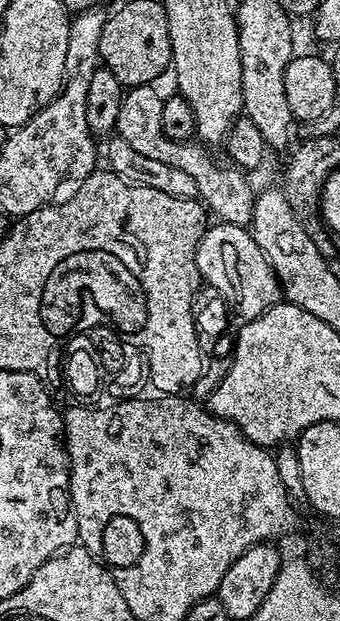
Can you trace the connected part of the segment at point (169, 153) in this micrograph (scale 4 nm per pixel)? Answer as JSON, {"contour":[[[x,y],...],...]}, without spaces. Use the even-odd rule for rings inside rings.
{"contour":[[[133,85],[125,92],[122,107],[118,111],[115,136],[130,143],[130,147],[134,147],[134,151],[138,151],[138,155],[158,159],[158,163],[172,165],[175,169],[184,169],[186,175],[190,175],[194,178],[194,183],[198,183],[199,200],[211,212],[213,209],[220,216],[217,218],[221,222],[229,225],[251,226],[257,194],[249,181],[249,174],[231,163],[223,165],[222,162],[215,161],[204,150],[207,148],[195,140],[175,141],[170,139],[162,127],[162,107],[165,98],[159,97],[154,90],[152,85]]]}

